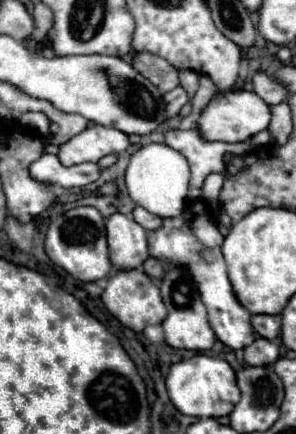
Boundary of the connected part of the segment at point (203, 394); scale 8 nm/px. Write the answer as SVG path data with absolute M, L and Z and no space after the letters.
M195 355L187 361L179 361L171 365L167 375L167 391L171 403L183 413L193 417L223 417L229 415L231 409L239 401L239 387L235 381L235 371L223 359L209 355Z

